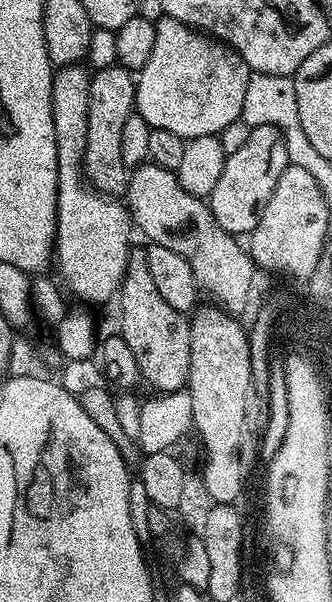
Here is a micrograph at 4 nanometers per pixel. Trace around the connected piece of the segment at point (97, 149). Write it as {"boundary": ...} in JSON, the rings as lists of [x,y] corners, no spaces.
{"boundary":[[[115,65],[95,70],[90,77],[90,88],[88,89],[88,145],[84,145],[84,178],[96,191],[103,191],[106,195],[115,197],[125,196],[126,187],[130,184],[130,171],[124,165],[120,157],[120,144],[124,133],[124,121],[135,114],[134,106],[134,84],[135,76],[128,68]]]}

